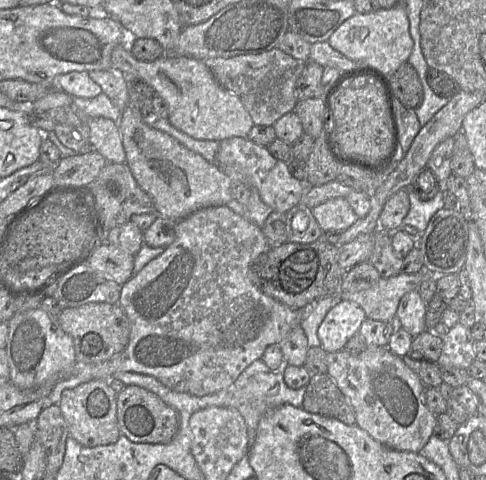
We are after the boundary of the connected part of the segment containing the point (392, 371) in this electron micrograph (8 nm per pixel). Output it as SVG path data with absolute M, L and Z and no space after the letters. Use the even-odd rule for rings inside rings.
M366 346L359 354L330 352L327 374L352 406L356 425L381 444L395 450L421 452L434 434L436 415L426 405L425 385L388 347Z

